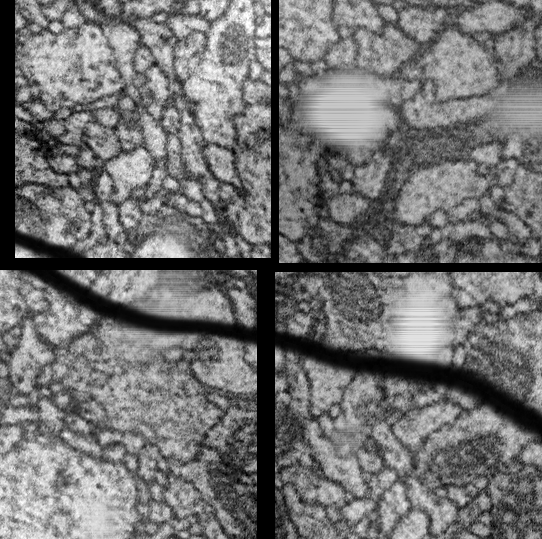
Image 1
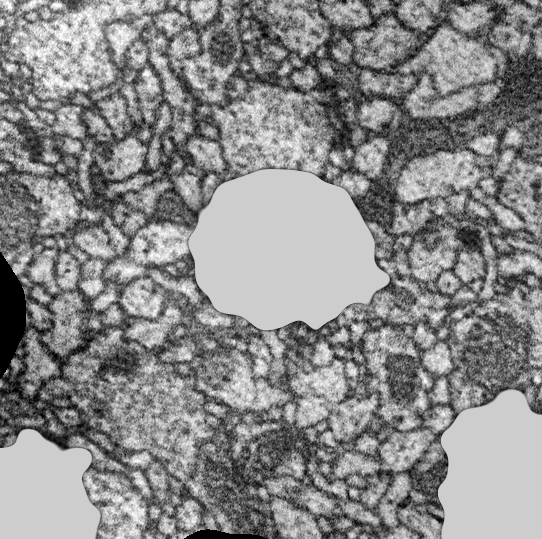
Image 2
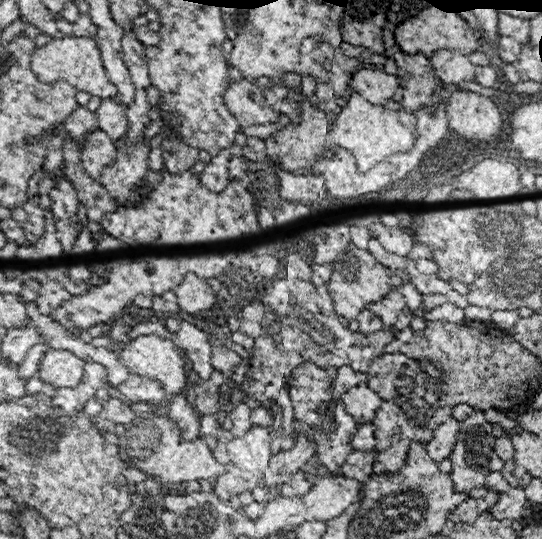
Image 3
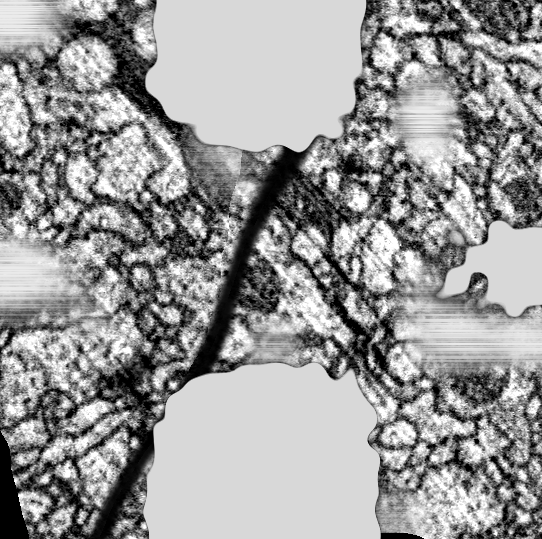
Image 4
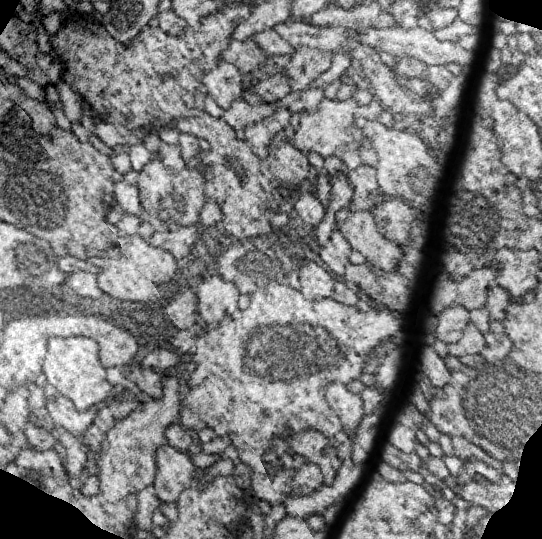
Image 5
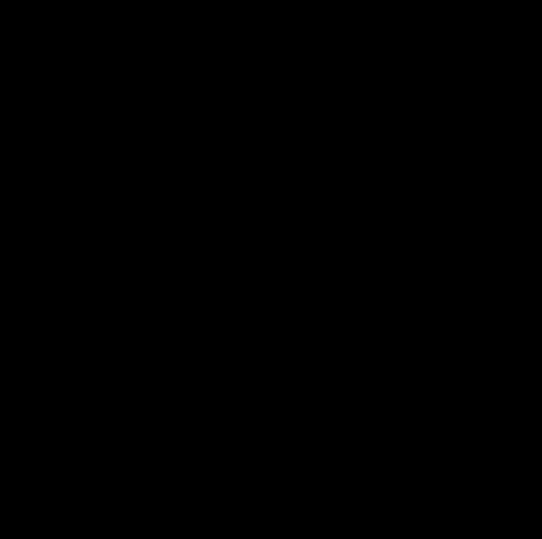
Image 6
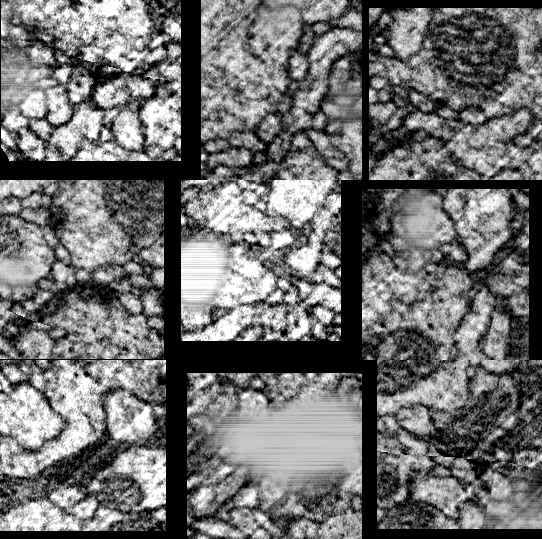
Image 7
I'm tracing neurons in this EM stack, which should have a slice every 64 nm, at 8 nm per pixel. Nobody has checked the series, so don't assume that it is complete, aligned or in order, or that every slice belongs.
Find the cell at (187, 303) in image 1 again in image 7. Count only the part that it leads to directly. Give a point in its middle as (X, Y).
(446, 493)

